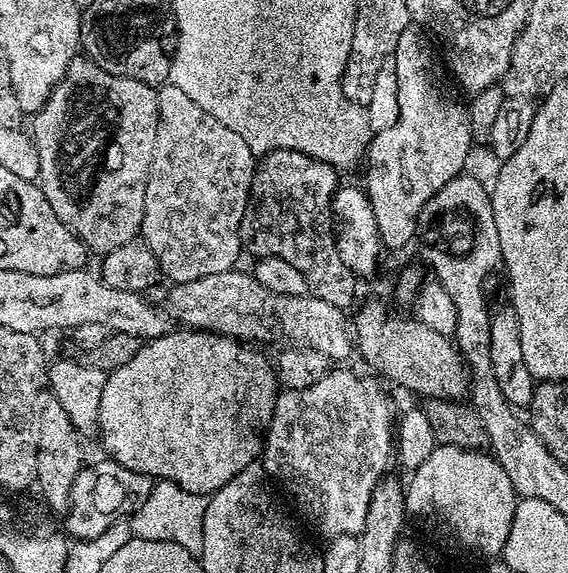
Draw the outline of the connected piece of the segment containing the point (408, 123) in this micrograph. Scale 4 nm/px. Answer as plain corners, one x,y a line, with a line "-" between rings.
409,24
407,31
399,35
399,43
391,59
395,63
399,79
399,119
395,119
395,127
387,127
387,131
373,134
367,164
364,166
366,169
363,182
363,188
369,194
371,211
375,211
375,223
384,237
383,245
386,250
401,249
412,237
414,240
418,236
421,212
425,205
435,195
435,191
447,187
451,179
462,176
464,169
461,168
468,163
469,152
475,149
468,108
463,103
461,106
460,99
453,94
454,86
439,60
438,50
430,34
420,25

